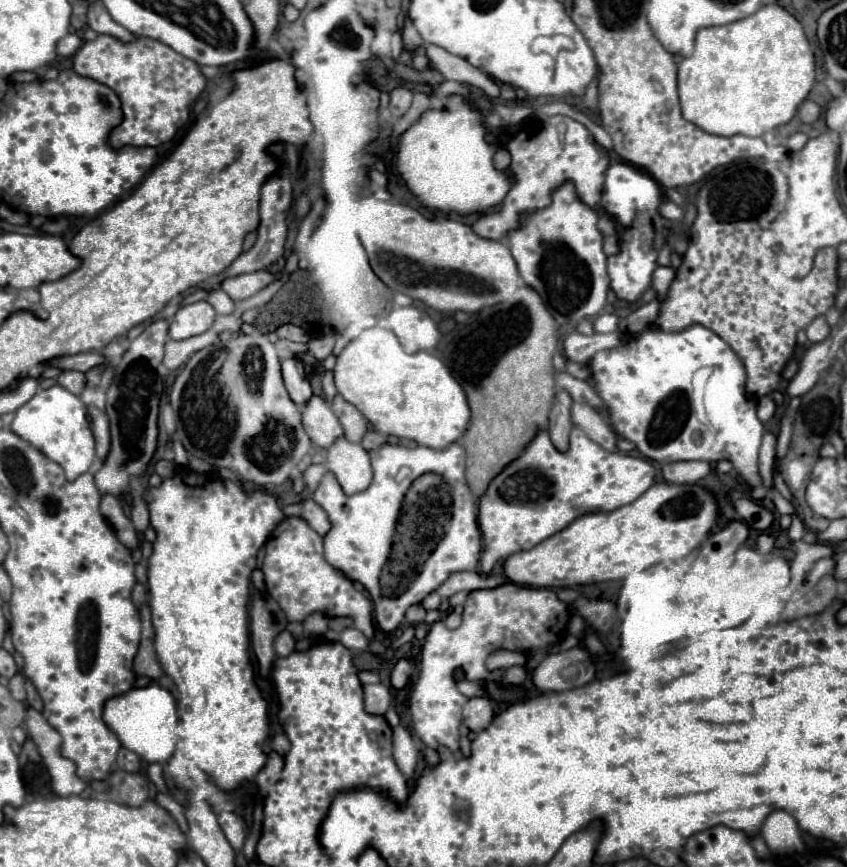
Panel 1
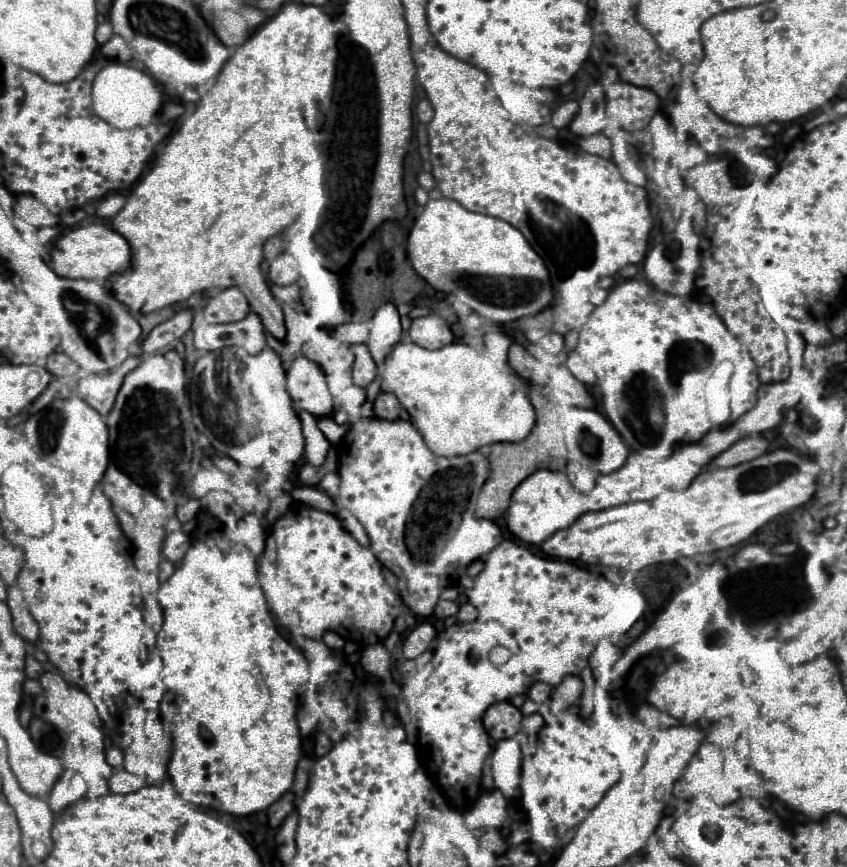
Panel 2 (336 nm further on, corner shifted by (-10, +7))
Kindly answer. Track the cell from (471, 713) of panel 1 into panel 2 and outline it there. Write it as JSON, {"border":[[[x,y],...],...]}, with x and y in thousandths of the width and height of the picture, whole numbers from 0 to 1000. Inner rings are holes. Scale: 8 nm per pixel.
{"border":[[[596,807],[577,814],[570,824],[570,837],[582,854],[608,849],[615,837],[615,830],[617,824],[613,821],[613,817],[608,817]]]}

